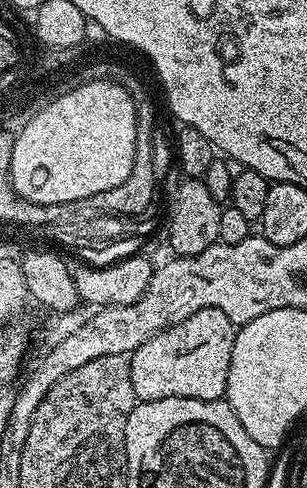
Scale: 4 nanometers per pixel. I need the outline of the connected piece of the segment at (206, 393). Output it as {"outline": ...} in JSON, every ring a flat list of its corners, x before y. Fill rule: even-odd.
{"outline":[[201,308,193,312,193,316,181,320,181,324,167,326,145,340,129,358,136,399,141,402,166,398,220,401,227,392,236,329,225,312]]}

